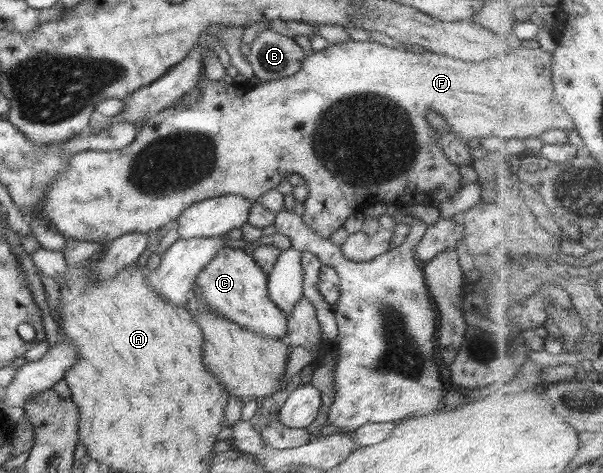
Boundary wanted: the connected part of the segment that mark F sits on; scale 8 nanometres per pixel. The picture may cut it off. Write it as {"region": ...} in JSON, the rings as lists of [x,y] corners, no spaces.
{"region":[[[348,38],[347,40],[340,43],[335,43],[334,45],[328,44],[325,48],[323,48],[323,50],[318,50],[317,52],[309,51],[302,60],[301,68],[295,74],[293,74],[293,76],[280,78],[279,80],[273,80],[269,82],[259,82],[258,84],[247,86],[242,90],[233,84],[226,84],[223,80],[211,82],[205,75],[201,74],[200,79],[198,80],[196,86],[193,88],[196,89],[196,92],[198,92],[195,102],[186,105],[185,103],[180,103],[179,101],[176,101],[176,103],[174,103],[171,108],[167,107],[165,110],[161,110],[157,114],[147,117],[145,121],[138,126],[139,131],[137,132],[137,135],[135,135],[135,139],[133,139],[133,142],[125,146],[125,148],[119,151],[112,152],[96,152],[93,150],[87,150],[69,156],[67,158],[67,169],[65,169],[65,171],[61,173],[61,175],[57,175],[54,180],[52,180],[51,182],[47,182],[47,185],[45,185],[45,189],[43,189],[43,201],[39,203],[39,207],[37,207],[37,211],[35,211],[35,214],[36,217],[41,217],[42,219],[45,219],[54,229],[57,229],[60,233],[62,233],[62,236],[66,236],[67,238],[76,238],[78,240],[86,240],[96,243],[109,243],[110,241],[115,240],[118,236],[121,235],[126,235],[129,233],[147,234],[150,231],[156,231],[157,229],[165,225],[170,225],[170,223],[172,223],[181,213],[183,213],[183,210],[186,210],[189,206],[191,206],[192,203],[200,202],[201,200],[231,194],[233,196],[243,197],[247,199],[247,201],[258,202],[260,196],[263,196],[263,194],[265,194],[269,190],[277,189],[277,185],[279,184],[279,182],[281,182],[281,180],[285,180],[285,178],[287,180],[290,174],[299,175],[304,181],[304,184],[307,186],[308,194],[305,202],[303,202],[304,208],[301,218],[302,221],[305,223],[305,226],[311,227],[311,230],[314,230],[321,239],[329,238],[329,235],[334,232],[334,230],[337,230],[337,228],[341,228],[343,226],[343,222],[345,222],[345,220],[347,220],[347,218],[349,218],[349,216],[351,216],[353,212],[361,213],[362,209],[366,208],[368,205],[373,205],[374,203],[385,203],[391,204],[393,206],[411,206],[415,204],[438,209],[441,204],[447,201],[447,199],[455,197],[455,195],[457,195],[457,193],[461,191],[463,185],[461,184],[458,172],[459,166],[450,164],[445,159],[445,156],[443,155],[441,149],[439,149],[439,145],[437,145],[437,133],[435,133],[435,131],[431,129],[431,126],[429,125],[429,123],[427,123],[425,117],[428,111],[432,110],[433,112],[439,114],[439,116],[443,118],[443,121],[447,123],[449,127],[451,127],[451,131],[453,131],[453,135],[455,135],[457,139],[463,141],[463,143],[465,144],[471,143],[482,149],[490,148],[496,144],[504,144],[511,139],[526,140],[533,137],[539,138],[541,135],[543,135],[543,132],[547,133],[551,130],[577,131],[577,125],[575,125],[574,118],[566,111],[566,108],[559,102],[559,99],[556,97],[552,79],[554,76],[553,66],[554,61],[552,58],[552,54],[547,52],[547,50],[542,50],[539,46],[536,46],[535,44],[516,43],[515,49],[513,49],[508,55],[494,56],[491,58],[483,59],[479,62],[467,62],[467,64],[465,64],[465,62],[461,62],[460,60],[451,58],[450,56],[429,52],[427,50],[420,49],[417,52],[412,53],[411,51],[404,50],[403,48],[395,49],[387,47],[385,45],[380,45],[379,43],[371,40],[353,41]]]}

